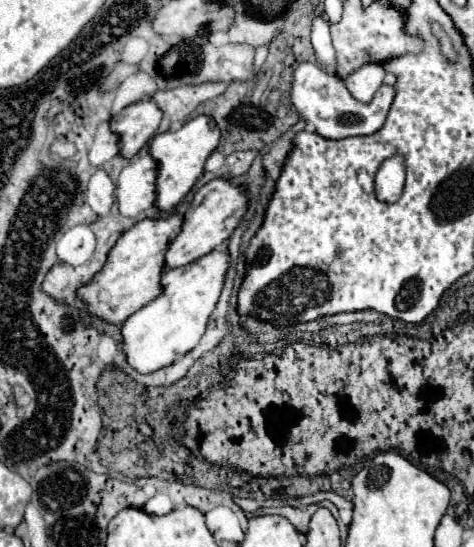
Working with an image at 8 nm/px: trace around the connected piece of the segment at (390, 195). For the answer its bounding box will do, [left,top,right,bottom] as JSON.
[375,162,405,204]

